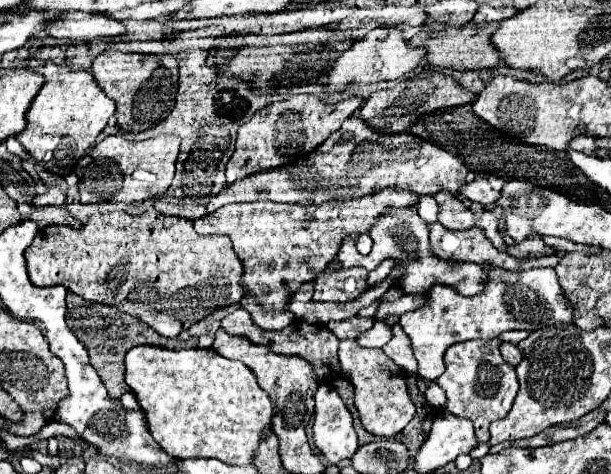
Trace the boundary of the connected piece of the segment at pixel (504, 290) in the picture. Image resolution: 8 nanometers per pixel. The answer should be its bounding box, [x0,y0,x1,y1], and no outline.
[399,267,573,381]

